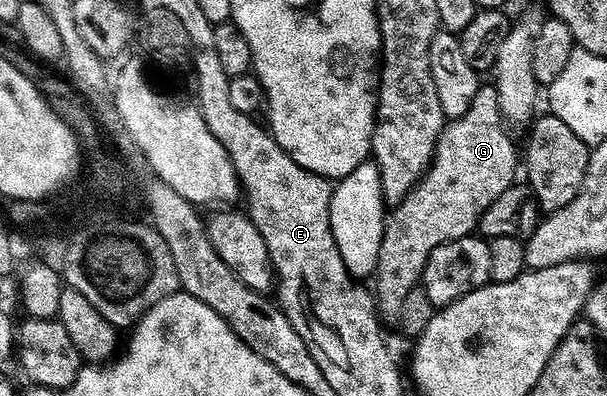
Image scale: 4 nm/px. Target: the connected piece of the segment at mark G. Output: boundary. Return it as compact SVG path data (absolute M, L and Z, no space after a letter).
M480 84L477 95L473 95L473 103L465 115L448 120L435 144L435 153L431 156L431 165L423 177L401 199L399 205L394 206L386 214L384 221L384 235L381 239L380 255L377 258L376 269L373 274L373 296L377 312L384 322L402 318L405 298L409 291L413 291L423 280L423 268L441 243L449 243L453 239L470 237L476 232L481 215L505 187L516 184L515 177L515 145L511 142L508 126L503 120L497 91L494 84Z

